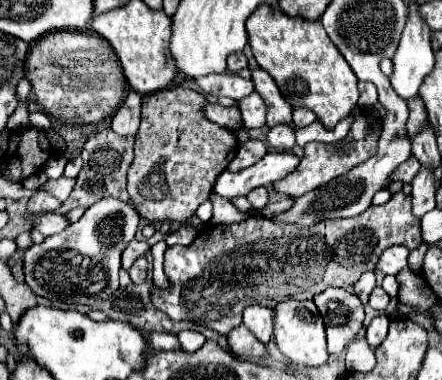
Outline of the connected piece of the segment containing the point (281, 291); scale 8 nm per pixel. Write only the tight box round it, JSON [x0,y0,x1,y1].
[152,191,422,335]

